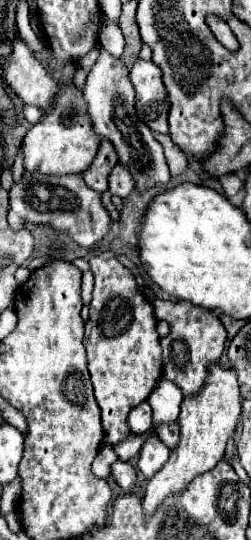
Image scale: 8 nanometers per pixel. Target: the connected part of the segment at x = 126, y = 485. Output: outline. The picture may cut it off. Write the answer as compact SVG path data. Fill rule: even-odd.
M115 462L111 466L111 478L123 488L123 492L135 492L137 488L137 470L129 462Z

